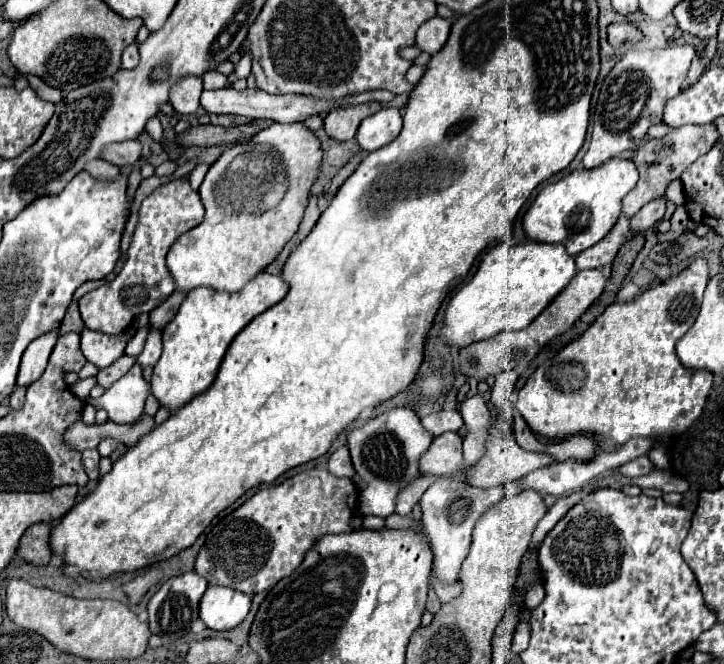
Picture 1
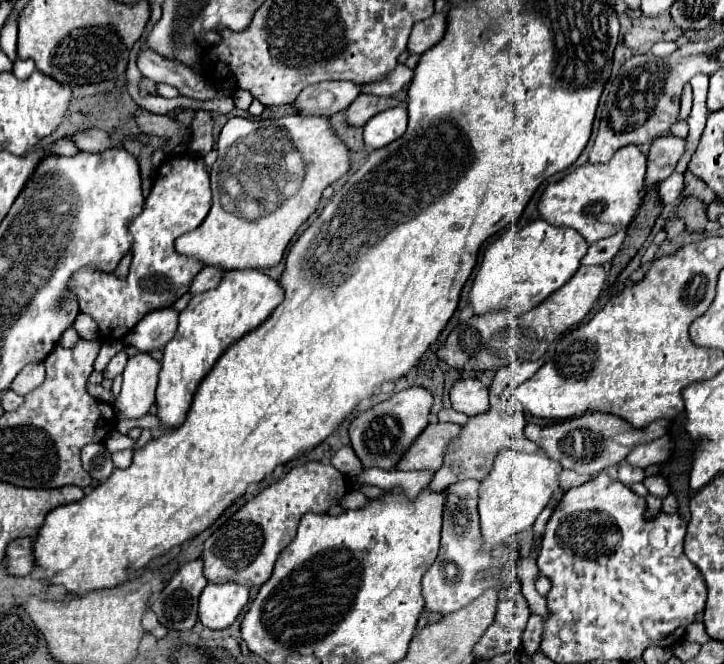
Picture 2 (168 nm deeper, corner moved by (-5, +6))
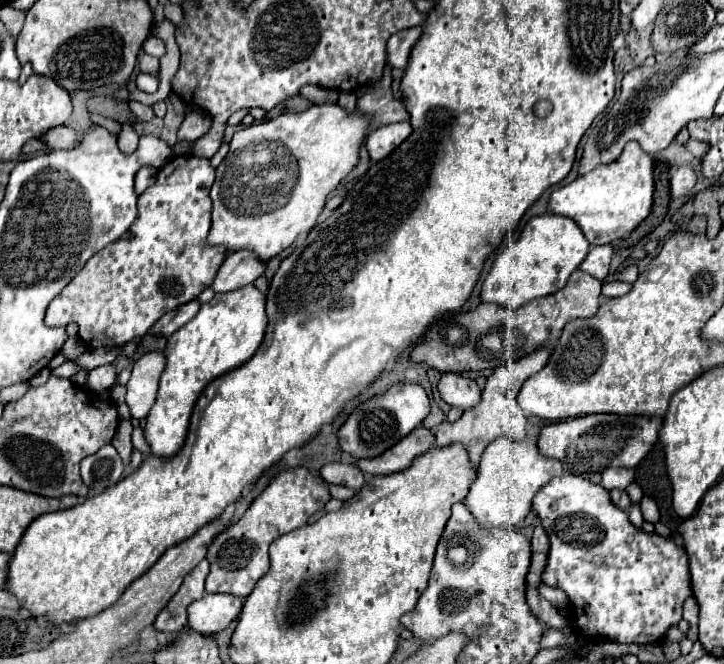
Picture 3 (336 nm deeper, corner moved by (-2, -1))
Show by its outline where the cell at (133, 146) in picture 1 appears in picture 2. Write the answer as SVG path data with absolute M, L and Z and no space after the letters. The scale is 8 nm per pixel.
M99 128L75 134L73 140L75 140L77 148L83 150L83 152L105 152L105 150L109 150L109 148L115 146L113 140L111 140L111 136L109 136L109 132L99 130Z

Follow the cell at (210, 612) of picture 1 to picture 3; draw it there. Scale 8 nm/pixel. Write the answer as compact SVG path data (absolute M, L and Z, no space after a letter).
M210 595L194 601L188 609L188 627L202 635L216 635L226 629L242 611L242 599L234 595Z

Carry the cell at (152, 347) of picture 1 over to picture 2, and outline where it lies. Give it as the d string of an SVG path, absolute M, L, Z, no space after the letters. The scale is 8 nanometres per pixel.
M163 308L147 314L127 336L127 342L139 352L163 350L177 330L177 312Z

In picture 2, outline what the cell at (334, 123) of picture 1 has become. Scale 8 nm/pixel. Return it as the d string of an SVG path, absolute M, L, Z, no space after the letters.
M361 94L361 98L357 98L357 102L353 102L353 106L347 108L347 124L361 128L365 126L365 122L369 118L373 118L375 114L397 106L399 102L395 98L387 98L387 96L373 96L373 94Z

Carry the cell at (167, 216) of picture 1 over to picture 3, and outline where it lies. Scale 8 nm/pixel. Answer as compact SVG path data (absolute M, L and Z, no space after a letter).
M176 155L172 157L156 177L156 183L150 185L138 197L138 217L132 227L108 249L96 253L88 265L70 281L68 287L50 303L46 311L46 325L66 327L68 323L78 323L78 337L86 347L110 347L124 345L134 337L142 337L148 329L168 311L196 299L204 289L208 289L226 259L226 249L208 245L206 237L210 231L210 187L216 179L216 171L208 159L194 155Z

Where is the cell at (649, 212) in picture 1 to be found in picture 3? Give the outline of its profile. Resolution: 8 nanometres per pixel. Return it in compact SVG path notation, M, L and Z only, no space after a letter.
M680 165L672 171L672 177L670 177L670 193L672 197L684 197L688 195L694 185L696 185L696 171L688 165Z

